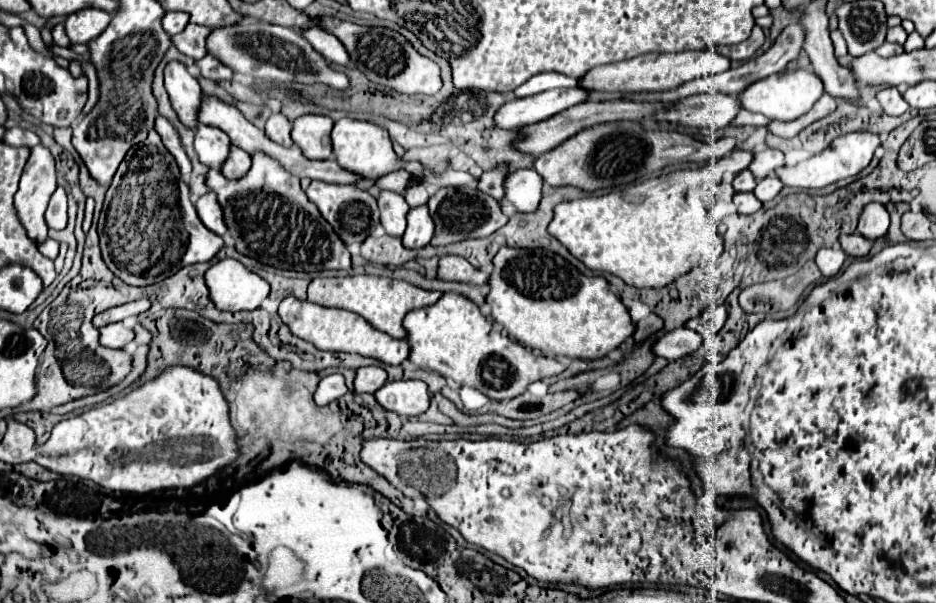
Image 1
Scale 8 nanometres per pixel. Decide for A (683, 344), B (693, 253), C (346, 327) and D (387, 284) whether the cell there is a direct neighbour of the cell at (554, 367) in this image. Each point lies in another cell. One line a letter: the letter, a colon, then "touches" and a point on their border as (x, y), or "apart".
A: apart
B: apart
C: touches (409, 349)
D: touches (416, 309)

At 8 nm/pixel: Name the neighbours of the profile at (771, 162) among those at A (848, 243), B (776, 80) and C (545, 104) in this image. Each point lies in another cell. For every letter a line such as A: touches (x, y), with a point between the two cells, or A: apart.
A: apart
B: apart
C: apart

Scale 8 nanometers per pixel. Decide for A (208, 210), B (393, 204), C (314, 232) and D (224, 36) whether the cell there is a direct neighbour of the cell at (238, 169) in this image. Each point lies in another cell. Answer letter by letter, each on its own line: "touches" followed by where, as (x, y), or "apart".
A: apart
B: apart
C: touches (242, 177)
D: apart

